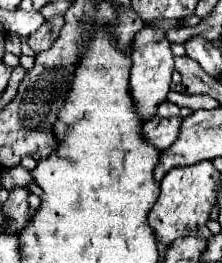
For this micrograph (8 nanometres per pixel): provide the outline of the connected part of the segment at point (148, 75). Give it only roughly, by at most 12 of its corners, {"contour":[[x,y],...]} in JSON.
{"contour":[[162,28],[134,36],[130,92],[142,118],[156,114],[174,60]]}

